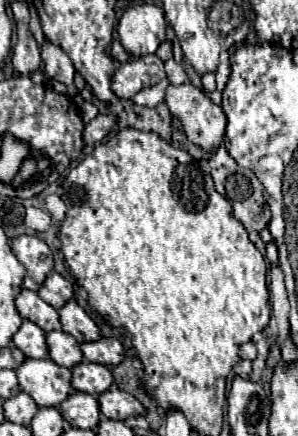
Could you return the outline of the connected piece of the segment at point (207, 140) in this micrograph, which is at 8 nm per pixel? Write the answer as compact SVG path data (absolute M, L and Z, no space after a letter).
M190 82L180 84L180 86L172 86L170 84L168 90L166 90L166 104L168 104L172 116L176 116L182 122L188 140L192 140L196 146L200 146L208 154L214 154L222 146L222 142L224 142L224 128L226 128L226 114L222 112L220 106L216 106L204 94L204 90L192 86Z

